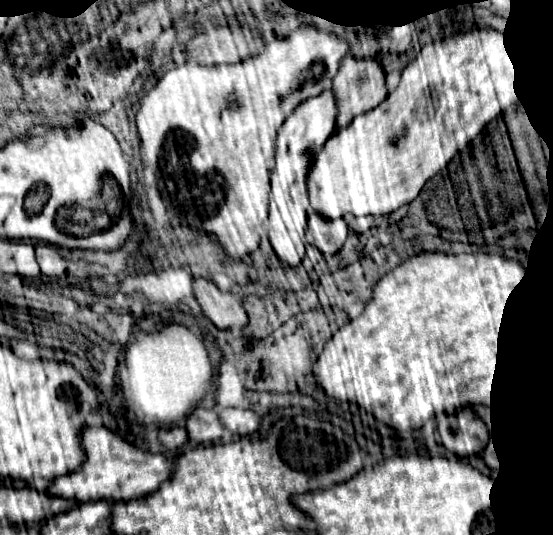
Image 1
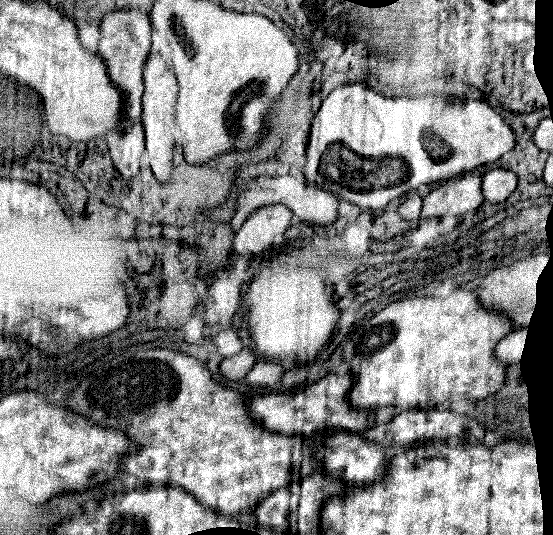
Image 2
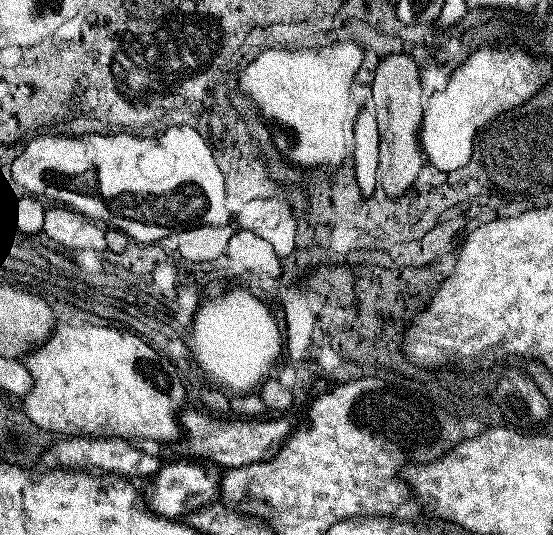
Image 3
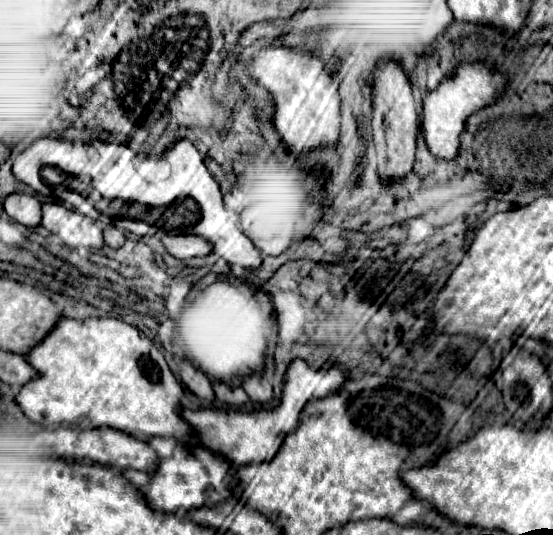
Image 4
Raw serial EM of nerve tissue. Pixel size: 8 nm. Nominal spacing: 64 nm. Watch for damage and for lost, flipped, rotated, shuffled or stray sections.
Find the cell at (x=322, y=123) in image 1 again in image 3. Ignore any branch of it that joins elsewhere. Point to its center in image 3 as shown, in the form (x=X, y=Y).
(x=366, y=129)

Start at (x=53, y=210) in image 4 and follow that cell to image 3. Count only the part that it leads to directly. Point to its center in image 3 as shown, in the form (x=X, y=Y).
(x=74, y=232)

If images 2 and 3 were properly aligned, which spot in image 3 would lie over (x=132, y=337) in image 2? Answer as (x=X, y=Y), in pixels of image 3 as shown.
(x=386, y=373)

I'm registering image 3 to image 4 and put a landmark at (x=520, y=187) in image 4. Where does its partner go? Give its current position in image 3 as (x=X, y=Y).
(x=523, y=189)

